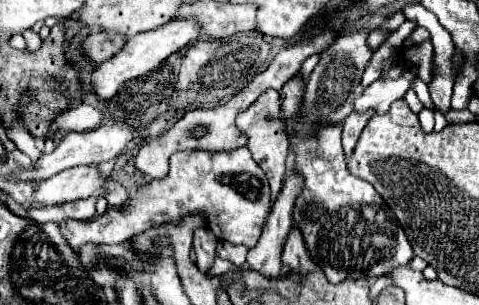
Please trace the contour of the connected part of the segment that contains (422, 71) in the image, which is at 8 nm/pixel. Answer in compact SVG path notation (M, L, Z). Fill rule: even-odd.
M431 40L405 50L403 56L405 56L405 60L417 64L417 76L423 82L431 80L431 66L433 66L433 46L431 46Z

